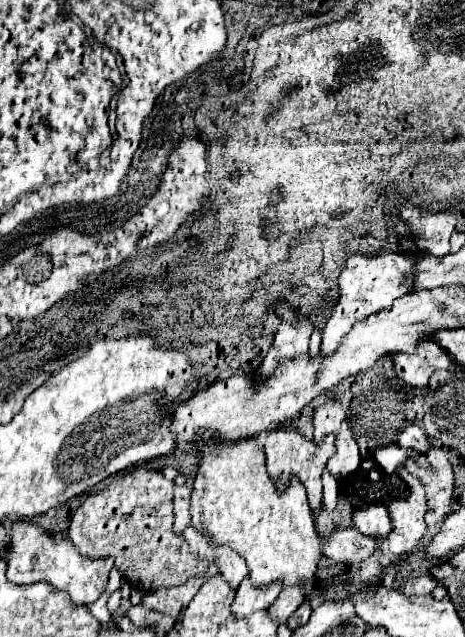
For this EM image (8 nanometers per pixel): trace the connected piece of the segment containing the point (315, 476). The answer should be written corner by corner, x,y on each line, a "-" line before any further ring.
299,428
291,430
271,430
265,440
265,454
267,454
267,472
275,480
279,492
285,492
287,480
291,474
297,474
303,486
307,488
307,498
313,508
313,512
319,510
321,498
323,498
323,486
321,486
321,472
327,466
327,460
335,454
335,436
327,434
319,444
313,442
313,438
305,436

